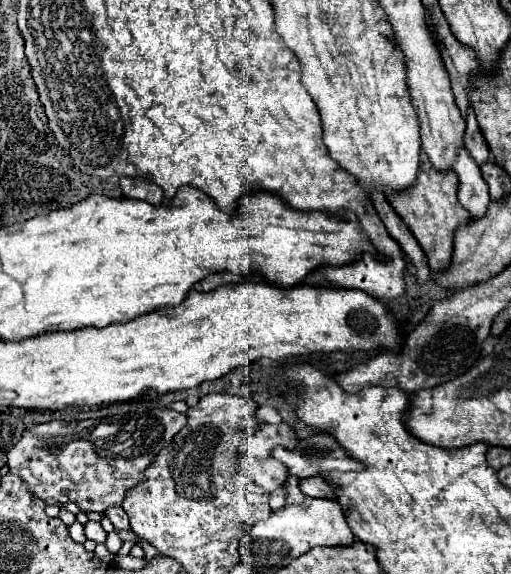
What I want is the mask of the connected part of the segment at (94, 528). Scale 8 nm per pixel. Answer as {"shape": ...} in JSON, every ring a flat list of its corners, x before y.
{"shape":[[88,522,84,526,84,532,86,532,86,538,94,542,106,542,106,536,108,536,108,532,100,526,100,522]]}

